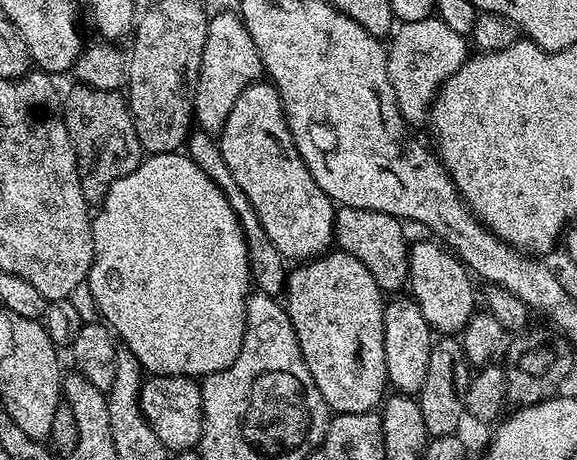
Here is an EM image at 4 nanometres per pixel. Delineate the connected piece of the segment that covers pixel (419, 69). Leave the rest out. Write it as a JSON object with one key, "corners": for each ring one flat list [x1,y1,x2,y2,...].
{"corners":[[439,16,400,22,391,38,392,43,389,41,386,46,390,84,394,84,394,96,398,100,402,116,409,126,419,128,423,122,425,125,429,121,432,104,444,81,454,76,470,57,470,42,467,37,454,32]]}

